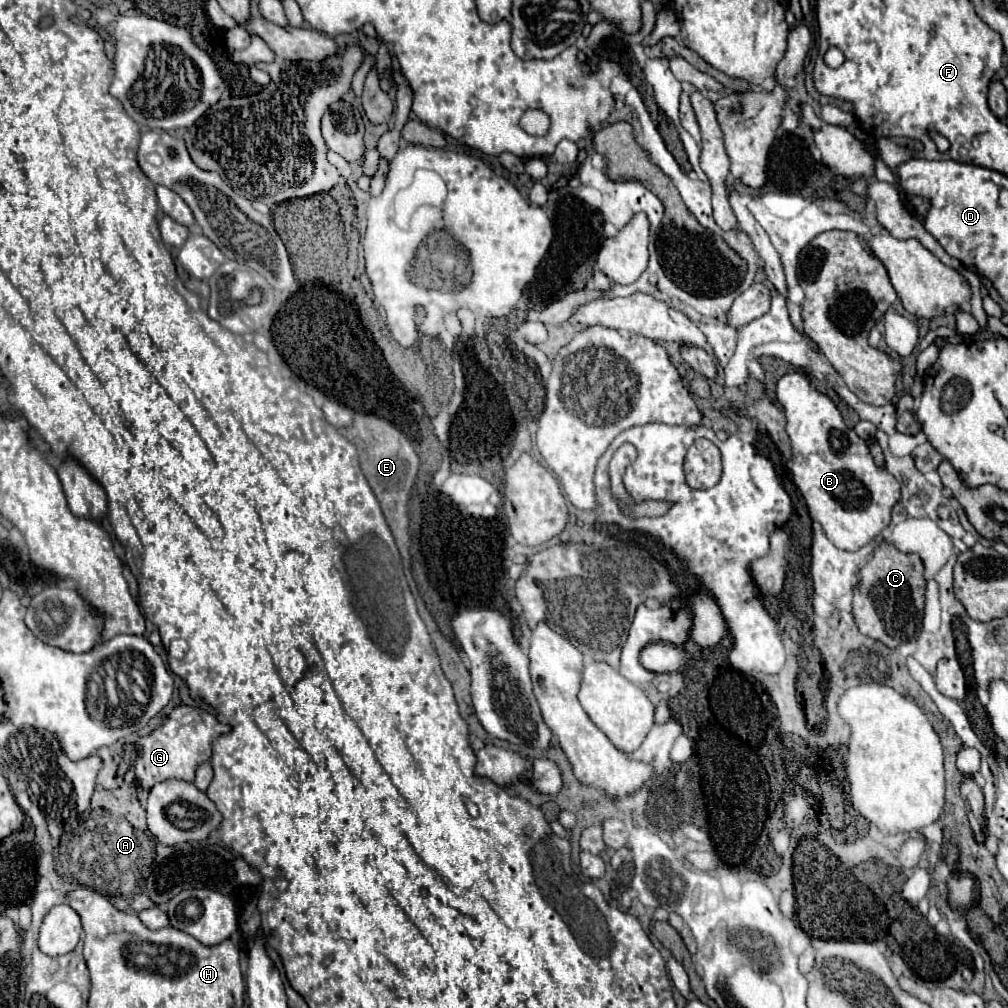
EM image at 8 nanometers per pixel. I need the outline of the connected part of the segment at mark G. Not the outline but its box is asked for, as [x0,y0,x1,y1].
[133,704,231,790]

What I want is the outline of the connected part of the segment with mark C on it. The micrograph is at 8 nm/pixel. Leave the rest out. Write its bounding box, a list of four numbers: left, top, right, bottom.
[853,542,925,648]

